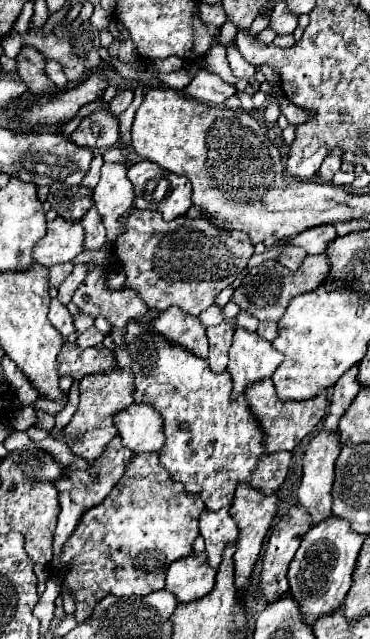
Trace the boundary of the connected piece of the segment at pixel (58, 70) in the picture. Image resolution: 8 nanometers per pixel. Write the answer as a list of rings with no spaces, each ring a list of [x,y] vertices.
[[[47,59],[47,65],[45,65],[45,75],[47,79],[59,89],[63,91],[67,87],[67,79],[65,79],[65,73],[63,73],[63,67],[57,63],[57,61],[51,61]]]

